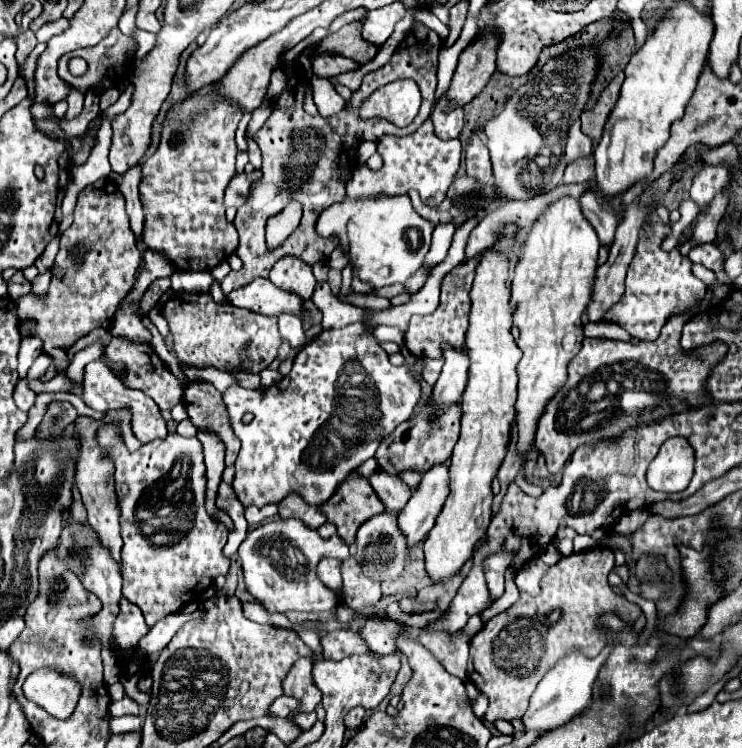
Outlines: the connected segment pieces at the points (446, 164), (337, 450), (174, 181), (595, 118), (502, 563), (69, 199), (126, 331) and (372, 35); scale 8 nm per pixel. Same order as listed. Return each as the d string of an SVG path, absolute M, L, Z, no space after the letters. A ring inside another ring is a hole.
M429 119L411 135L395 137L395 135L383 135L379 139L377 153L383 157L383 167L379 171L367 169L367 165L361 165L353 171L351 179L345 181L347 197L371 197L371 195L403 195L411 189L419 191L421 201L429 207L437 207L453 183L459 161L461 161L461 141L459 139L439 139L433 133L433 125L429 125Z
M355 323L343 329L321 331L297 353L291 373L283 377L281 383L263 391L243 387L231 387L225 391L223 405L233 433L241 441L241 451L235 461L235 479L231 483L235 497L245 503L245 507L261 507L265 503L279 503L289 493L297 493L309 505L319 505L333 495L341 481L375 455L383 437L393 433L397 425L413 415L419 397L421 381L415 379L407 367L395 367L389 363L389 355L377 345L377 341L373 341L371 327ZM247 411L255 417L245 425L241 417Z
M215 83L191 93L189 97L173 103L161 123L161 139L157 151L143 163L141 179L141 203L145 209L143 241L149 249L169 257L181 271L211 271L231 253L235 253L239 235L233 223L225 219L225 207L221 207L225 185L235 173L235 131L243 117L243 109L219 93Z
M623 71L619 72L617 76L607 85L603 91L599 101L595 103L595 107L591 111L583 111L581 113L581 131L593 139L593 141L599 141L601 137L601 131L603 131L603 125L619 97L621 85L625 79Z
M495 553L495 555L489 555L489 559L485 561L485 578L489 591L491 591L491 597L493 599L499 599L503 595L503 589L505 589L505 571L511 563L511 553Z
M129 83L125 87L125 91L121 93L121 97L117 99L117 103L103 111L103 121L97 131L97 145L91 149L91 153L83 165L71 169L69 185L67 185L67 191L63 197L63 205L61 205L63 217L69 217L73 213L75 203L77 203L77 195L83 187L87 187L87 185L95 183L97 179L103 179L111 173L111 167L107 161L109 147L111 147L111 133L113 133L111 123L119 113L123 113L131 105L131 95L133 95L133 85Z
M127 299L121 301L121 309L115 313L113 323L111 323L111 335L121 335L121 337L129 337L133 341L151 341L151 333L149 329L141 323L141 319L137 317L135 311L129 309Z
M387 7L367 11L365 21L363 21L363 39L367 39L369 43L375 43L375 45L385 43L391 37L395 23L401 21L405 13L407 11L395 11L395 9L387 9Z

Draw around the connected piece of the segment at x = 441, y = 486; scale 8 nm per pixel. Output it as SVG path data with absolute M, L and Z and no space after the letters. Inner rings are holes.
M449 461L433 465L423 473L419 487L413 491L405 509L401 511L401 531L409 537L409 547L433 529L439 511L449 497Z

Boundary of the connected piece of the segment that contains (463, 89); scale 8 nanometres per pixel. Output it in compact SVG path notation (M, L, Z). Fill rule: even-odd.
M481 31L477 39L473 39L463 53L459 55L459 63L449 87L451 105L469 103L489 81L495 71L497 45L501 43L501 35L491 31Z

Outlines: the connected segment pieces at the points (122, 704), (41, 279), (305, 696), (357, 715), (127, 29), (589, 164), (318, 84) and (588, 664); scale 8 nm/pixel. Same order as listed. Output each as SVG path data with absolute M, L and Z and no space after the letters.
M125 695L119 701L111 701L109 711L111 711L111 715L137 715L139 713L139 705L131 697Z
M49 269L45 275L37 275L35 279L33 279L33 293L39 293L39 295L43 295L43 293L47 293L47 287L49 287L49 281L51 281L51 277L53 277L53 269Z
M301 657L295 661L293 669L285 679L285 695L293 695L301 699L301 709L297 711L313 711L321 701L321 691L313 681L313 661L309 657Z
M351 709L347 715L345 715L345 727L355 731L359 729L359 725L363 723L363 717L365 717L365 709Z
M135 7L129 9L127 13L123 13L123 17L119 19L119 29L121 29L125 35L137 37L137 35L133 35L135 29L137 29L137 25L135 25Z
M581 159L567 165L563 183L583 183L587 179L593 179L593 159Z
M311 77L313 83L313 99L323 117L333 117L345 107L345 99L335 91L335 87L329 83L329 79L323 77Z
M607 645L595 659L587 659L581 653L571 653L569 657L559 661L537 685L537 689L531 697L531 705L529 705L527 713L523 715L525 727L553 731L553 729L565 725L567 721L571 721L573 717L577 717L579 713L585 713L593 705L593 683L597 681L599 669L603 667L603 663L607 661L607 657L611 655L613 649L613 645Z

